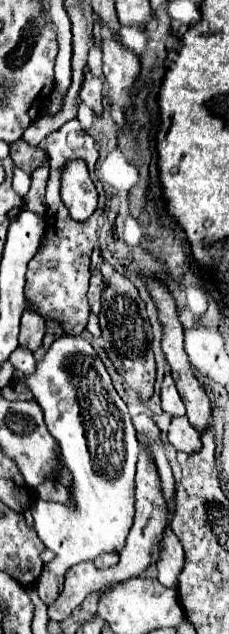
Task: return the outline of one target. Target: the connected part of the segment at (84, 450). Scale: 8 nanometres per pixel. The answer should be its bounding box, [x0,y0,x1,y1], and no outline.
[23,334,139,604]

